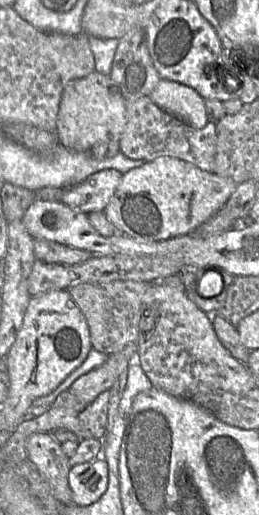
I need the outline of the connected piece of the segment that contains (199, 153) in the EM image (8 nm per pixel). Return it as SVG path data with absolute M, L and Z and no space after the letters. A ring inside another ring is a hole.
M149 96L126 101L126 115L126 125L119 138L119 148L120 152L130 159L149 162L159 157L174 157L187 161L204 171L214 172L217 146L215 121L209 120L203 128L195 129L159 107Z

